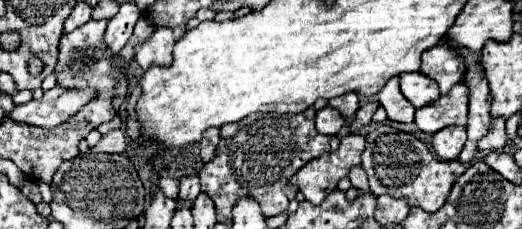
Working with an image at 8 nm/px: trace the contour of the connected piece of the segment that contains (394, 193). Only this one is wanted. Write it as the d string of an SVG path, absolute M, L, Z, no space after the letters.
M377 125L375 131L367 135L367 149L363 151L363 163L371 185L371 193L375 197L387 193L395 199L407 199L411 207L421 207L427 213L435 213L443 207L449 197L451 185L457 181L461 173L465 173L465 165L459 161L443 161L429 147L415 139L409 133L387 131L383 125Z

